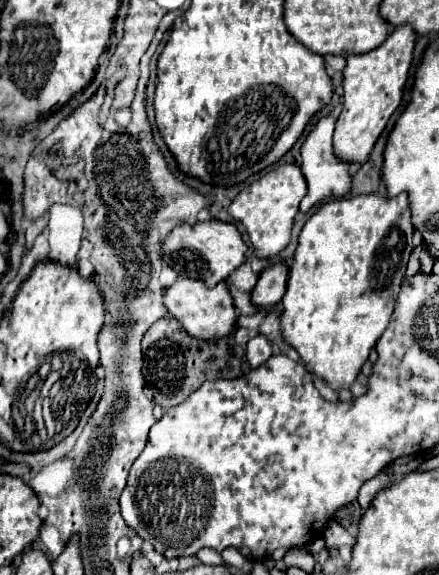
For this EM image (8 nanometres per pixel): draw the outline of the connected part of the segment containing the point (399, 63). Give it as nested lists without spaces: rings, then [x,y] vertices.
[[[394,28],[392,34],[378,48],[366,54],[354,54],[346,58],[344,80],[342,80],[342,112],[334,130],[334,154],[346,164],[364,164],[384,130],[388,118],[398,108],[402,100],[402,90],[408,78],[412,50],[414,50],[412,32],[408,28]]]

